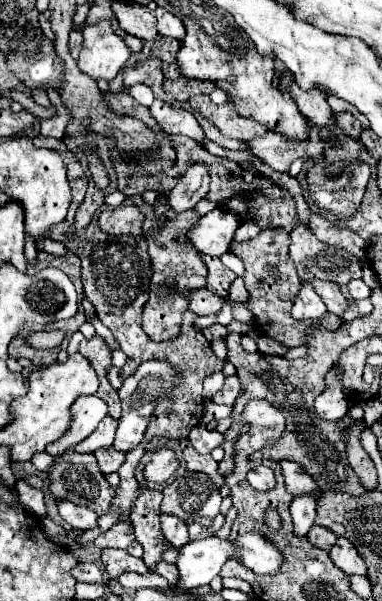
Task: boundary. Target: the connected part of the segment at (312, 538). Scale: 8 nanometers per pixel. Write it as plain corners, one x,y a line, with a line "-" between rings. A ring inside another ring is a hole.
315,525
315,527
311,529
311,533
307,535
307,539
309,539
309,543
311,543
313,547
319,547
319,549
329,551
329,549
335,545
337,535
335,535
335,533
331,533
331,531
329,531
329,529
325,529
325,527

